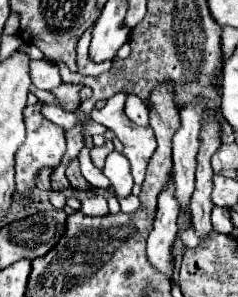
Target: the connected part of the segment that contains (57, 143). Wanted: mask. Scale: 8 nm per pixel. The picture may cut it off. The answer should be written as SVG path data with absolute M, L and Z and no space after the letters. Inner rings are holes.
M40 104L27 105L24 109L23 116L26 123L26 142L18 148L16 152L16 194L22 194L30 188L34 188L34 178L36 172L44 166L56 168L66 152L66 138L64 138L64 130L56 124L52 124L50 120L46 120L40 114Z

